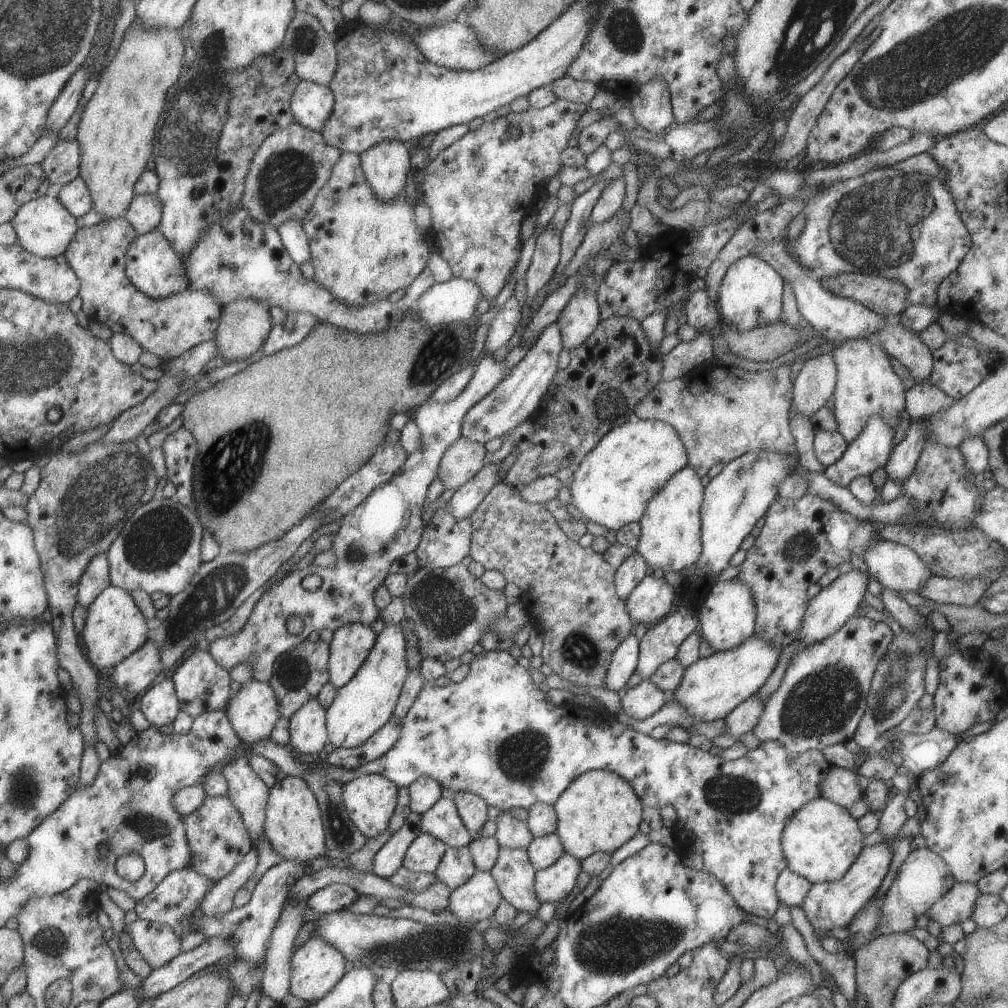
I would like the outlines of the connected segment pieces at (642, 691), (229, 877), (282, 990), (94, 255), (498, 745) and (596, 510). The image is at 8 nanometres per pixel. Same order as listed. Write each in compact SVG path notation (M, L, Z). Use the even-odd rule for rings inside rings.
M643 679L633 688L629 688L620 698L624 714L634 720L642 720L652 716L666 702L666 693L659 690L648 679Z
M251 848L248 854L233 870L229 870L223 878L215 882L215 886L209 892L205 892L201 900L200 909L207 918L223 916L225 912L232 909L233 896L237 890L244 887L249 881L257 865L257 850Z
M305 898L299 904L283 906L268 942L260 992L279 1005L290 996L290 958L294 940L305 922L303 914L307 909L309 906Z
M125 216L102 220L97 224L77 230L75 238L71 240L67 252L63 255L69 260L69 268L75 270L75 274L79 275L79 280L82 282L81 290L77 294L81 299L80 310L86 312L91 320L108 326L113 333L123 332L123 334L133 336L144 350L157 355L157 358L162 361L170 361L197 344L212 340L220 323L221 306L209 293L194 291L190 286L185 291L159 300L149 298L147 294L141 292L127 273L128 250L138 235L136 228Z
M486 651L482 655L474 656L468 663L468 672L461 682L450 682L444 687L434 687L431 683L424 681L424 685L415 697L411 708L404 714L402 725L400 728L400 737L397 742L381 757L369 761L367 764L356 766L352 769L341 768L340 766L330 765L329 763L319 762L316 768L322 771L322 774L328 779L332 779L340 785L344 785L351 779L366 774L380 774L389 779L397 787L406 787L413 782L418 776L430 776L436 780L442 788L449 788L453 791L469 791L480 796L488 806L499 809L499 811L508 811L509 809L525 809L528 810L533 803L545 803L552 805L561 795L561 792L573 782L577 776L591 770L607 770L617 774L619 778L623 778L629 786L633 786L633 792L637 794L639 802L642 806L653 806L660 810L664 806L671 805L676 811L677 821L679 821L680 830L683 832L687 840L691 842L691 851L699 854L703 861L703 870L712 874L725 889L729 891L733 900L739 908L745 912L765 918L768 920L773 916L775 909L780 905L775 892L775 883L777 875L787 867L787 861L782 853L781 835L787 821L794 812L797 812L802 806L805 806L809 800L820 797L819 782L825 780L825 774L829 770L830 765L823 758L823 754L817 750L809 750L797 756L789 756L783 744L776 741L761 742L755 750L749 750L745 756L737 758L737 760L723 760L716 751L703 752L699 748L693 748L688 743L671 742L666 738L662 740L654 740L651 736L633 731L623 724L617 722L613 715L606 710L595 710L588 707L580 707L570 703L553 704L551 700L545 700L545 695L539 690L531 680L529 668L524 662L515 660L506 651Z
M632 419L609 430L600 438L597 445L583 456L574 469L569 484L571 494L569 508L587 521L603 526L607 531L616 532L631 522L639 523L647 502L661 490L661 486L687 465L686 448L683 447L677 432L665 422L650 419Z

